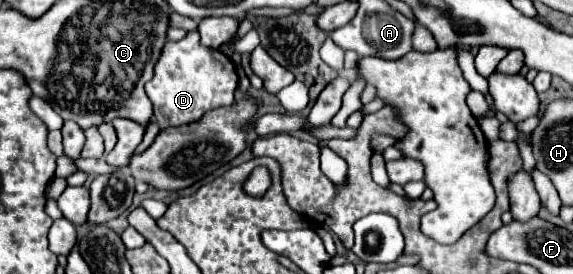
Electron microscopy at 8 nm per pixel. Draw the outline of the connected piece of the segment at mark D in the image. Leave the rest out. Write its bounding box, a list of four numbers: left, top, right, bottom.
[145,31,235,129]

